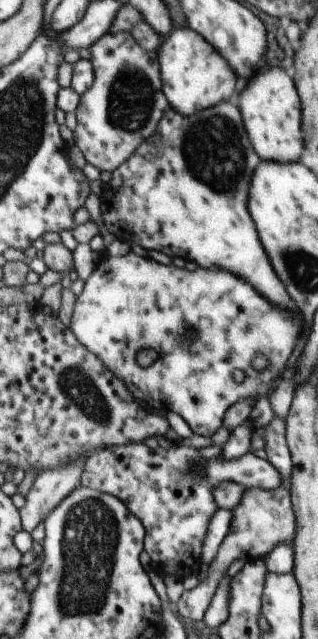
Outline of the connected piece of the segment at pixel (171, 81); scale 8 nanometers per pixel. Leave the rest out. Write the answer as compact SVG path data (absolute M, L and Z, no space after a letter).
M173 29L171 33L157 52L162 76L162 92L170 108L182 116L192 116L196 112L202 112L227 101L234 94L238 80L230 64L195 30Z

